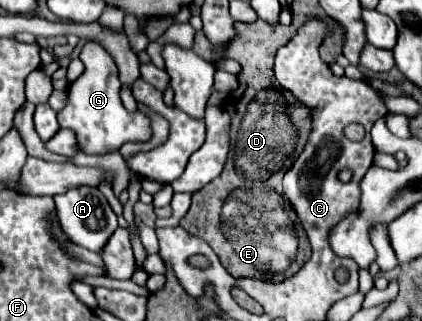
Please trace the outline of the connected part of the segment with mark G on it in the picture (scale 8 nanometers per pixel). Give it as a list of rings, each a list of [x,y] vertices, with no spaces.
[[[87,42],[79,58],[85,64],[85,72],[69,84],[69,102],[57,114],[61,128],[75,130],[79,146],[85,154],[103,154],[113,148],[121,148],[121,144],[129,140],[147,140],[151,136],[149,118],[141,112],[127,112],[123,108],[119,98],[121,82],[111,54],[101,44]]]

